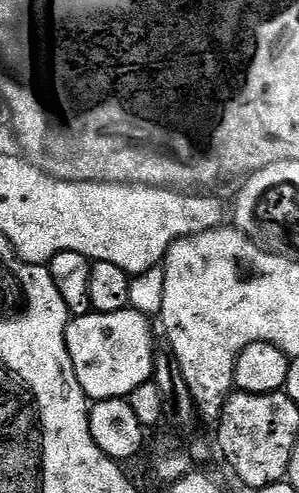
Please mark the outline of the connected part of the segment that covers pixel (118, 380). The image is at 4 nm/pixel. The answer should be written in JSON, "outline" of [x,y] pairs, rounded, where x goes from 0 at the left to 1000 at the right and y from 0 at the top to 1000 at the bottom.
{"outline":[[[438,625],[365,637],[304,633],[231,651],[214,675],[221,706],[234,714],[261,779],[274,779],[281,801],[311,817],[355,813],[361,807],[425,809],[448,787],[462,787],[462,779],[488,779],[512,765],[515,704],[508,706],[508,661],[495,653],[505,653],[498,639],[468,637]]]}

